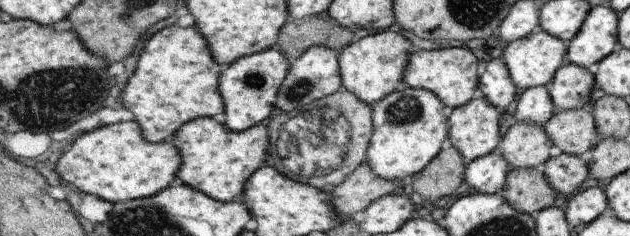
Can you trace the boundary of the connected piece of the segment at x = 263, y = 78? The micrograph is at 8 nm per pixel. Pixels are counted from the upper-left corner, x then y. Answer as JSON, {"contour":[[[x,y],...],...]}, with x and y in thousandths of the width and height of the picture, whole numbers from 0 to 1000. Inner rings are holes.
{"contour":[[[422,208],[398,233],[376,246],[362,280],[354,280],[346,326],[344,386],[357,453],[348,496],[352,525],[368,559],[386,555],[425,500],[437,453],[437,424],[448,335],[456,318],[459,267],[454,242],[438,212]]]}

